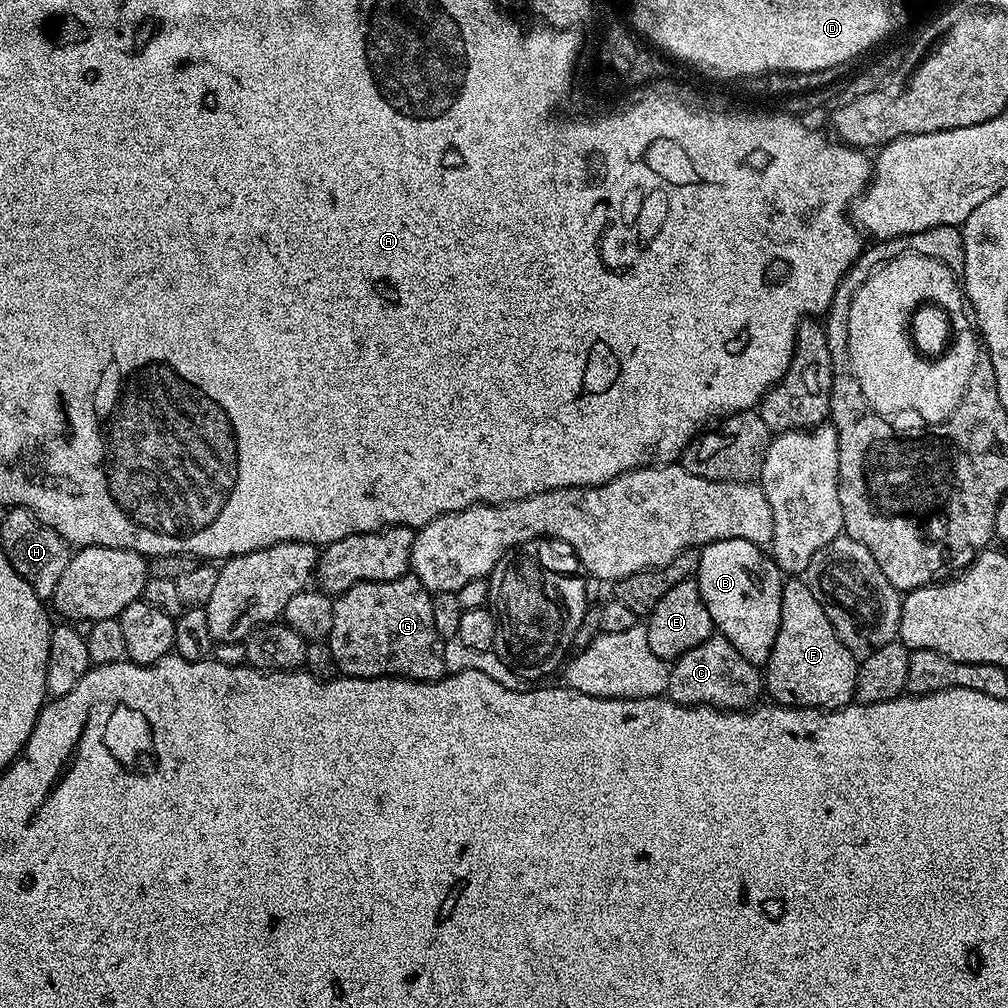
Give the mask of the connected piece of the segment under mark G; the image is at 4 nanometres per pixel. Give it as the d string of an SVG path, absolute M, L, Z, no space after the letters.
M417 576L396 580L363 580L335 597L334 626L327 643L334 654L336 671L341 677L373 680L379 676L441 680L444 667L444 641L434 626L433 593L422 586Z

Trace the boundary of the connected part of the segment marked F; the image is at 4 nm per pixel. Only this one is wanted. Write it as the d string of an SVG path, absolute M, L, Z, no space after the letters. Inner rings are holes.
M803 578L785 579L778 638L774 638L774 650L770 650L770 658L763 673L767 695L772 695L776 699L773 701L785 708L846 708L853 703L856 694L857 667L857 657L838 638L830 618L826 618L826 610L822 610L822 602L814 598L810 586Z

